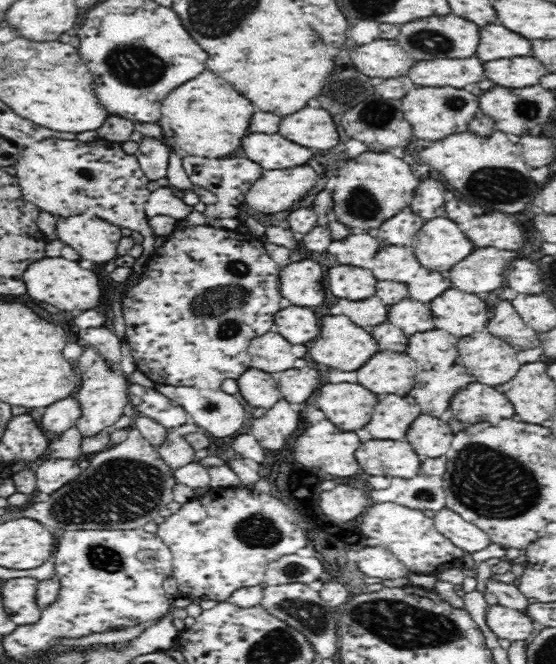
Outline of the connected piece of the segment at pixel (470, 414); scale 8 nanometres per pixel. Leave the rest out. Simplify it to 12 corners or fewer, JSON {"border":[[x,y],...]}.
{"border":[[474,380],[449,406],[464,426],[512,418],[514,406],[496,388]]}

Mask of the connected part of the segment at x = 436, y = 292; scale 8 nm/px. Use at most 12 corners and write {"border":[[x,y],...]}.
{"border":[[420,267],[408,282],[410,296],[430,302],[452,284],[442,272]]}

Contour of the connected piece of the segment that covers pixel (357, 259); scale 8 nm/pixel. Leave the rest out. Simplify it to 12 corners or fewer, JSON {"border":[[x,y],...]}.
{"border":[[353,232],[330,243],[342,264],[368,266],[382,242]]}

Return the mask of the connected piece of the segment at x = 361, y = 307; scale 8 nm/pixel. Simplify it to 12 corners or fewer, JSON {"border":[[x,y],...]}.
{"border":[[376,296],[360,302],[340,298],[330,314],[346,314],[362,328],[388,320]]}

